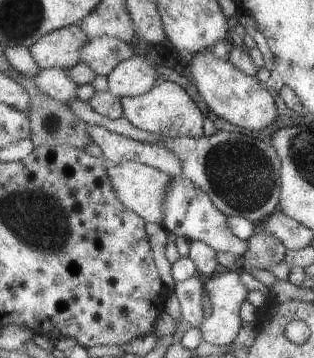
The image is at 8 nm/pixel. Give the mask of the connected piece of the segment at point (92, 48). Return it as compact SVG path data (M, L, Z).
M103 36L90 39L81 47L79 62L85 63L95 76L107 76L121 61L130 59L133 55L132 46L127 42Z

